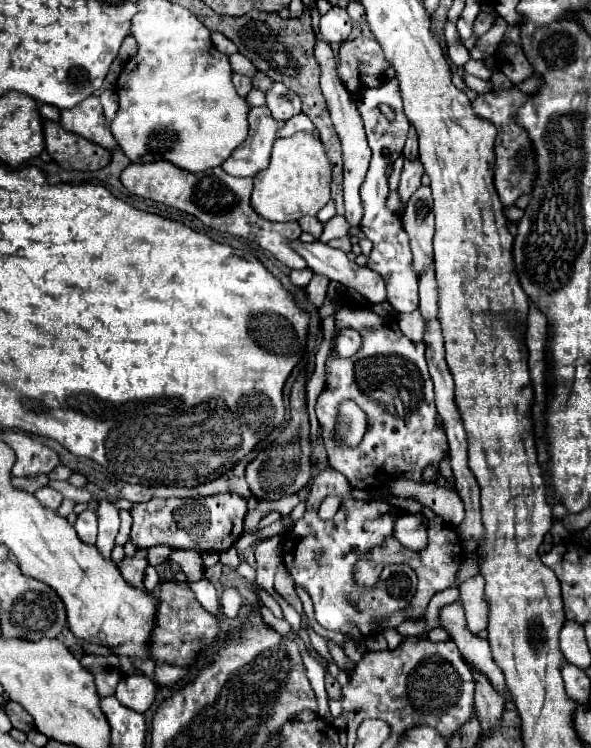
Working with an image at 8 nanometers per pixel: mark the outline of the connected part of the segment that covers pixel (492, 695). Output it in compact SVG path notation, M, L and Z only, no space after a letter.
M472 668L472 676L474 676L474 686L476 686L474 692L478 696L476 712L480 716L482 730L490 730L492 726L500 722L500 716L504 712L504 696L498 690L494 690L490 680L480 670Z

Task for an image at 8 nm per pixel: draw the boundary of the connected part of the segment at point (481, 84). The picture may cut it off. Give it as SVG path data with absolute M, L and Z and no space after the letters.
M466 74L466 76L464 76L464 82L466 82L466 86L468 86L470 90L474 90L474 92L478 92L478 94L486 94L486 92L490 90L490 84L488 84L488 82L484 82L484 80L480 80L480 78L472 76L472 74Z

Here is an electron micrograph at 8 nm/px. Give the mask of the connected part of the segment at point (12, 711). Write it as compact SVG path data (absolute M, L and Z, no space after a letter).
M8 700L8 704L4 706L4 712L8 714L8 718L12 720L12 724L14 724L14 728L16 728L16 730L28 732L28 730L32 730L32 728L34 728L34 720L30 718L30 714L28 714L20 704L16 704L16 702Z

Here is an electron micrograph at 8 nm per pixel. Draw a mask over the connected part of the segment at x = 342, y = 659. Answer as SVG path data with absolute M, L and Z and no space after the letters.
M328 642L328 652L332 654L332 660L344 670L344 664L346 664L346 656L344 656L344 650L340 644L334 644L334 642Z

